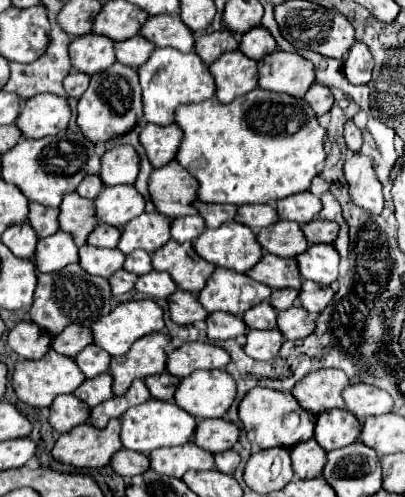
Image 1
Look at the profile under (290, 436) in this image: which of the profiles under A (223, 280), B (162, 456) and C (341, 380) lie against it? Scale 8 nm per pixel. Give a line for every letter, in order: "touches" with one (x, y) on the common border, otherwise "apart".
A: apart
B: apart
C: touches (301, 406)

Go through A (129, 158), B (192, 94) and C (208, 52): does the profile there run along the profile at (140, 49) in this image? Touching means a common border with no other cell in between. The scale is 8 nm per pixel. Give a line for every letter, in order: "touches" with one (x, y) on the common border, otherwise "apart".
A: apart
B: touches (147, 58)
C: apart

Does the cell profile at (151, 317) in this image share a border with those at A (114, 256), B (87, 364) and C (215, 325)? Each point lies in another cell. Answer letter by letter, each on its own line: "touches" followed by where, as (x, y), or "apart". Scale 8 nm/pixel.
A: apart
B: touches (102, 349)
C: apart

